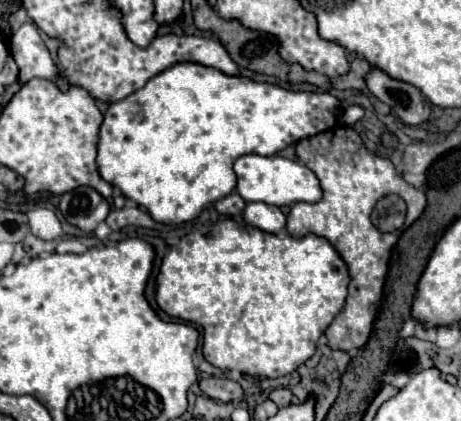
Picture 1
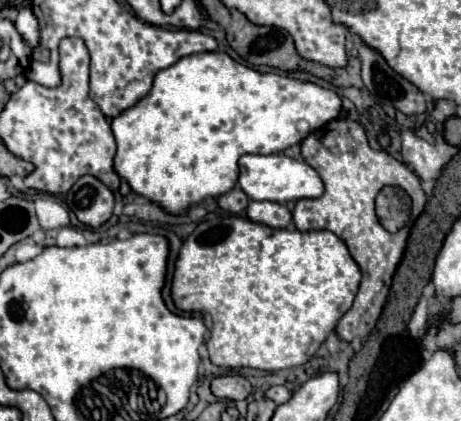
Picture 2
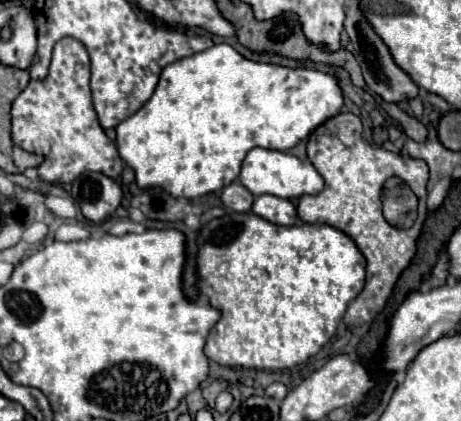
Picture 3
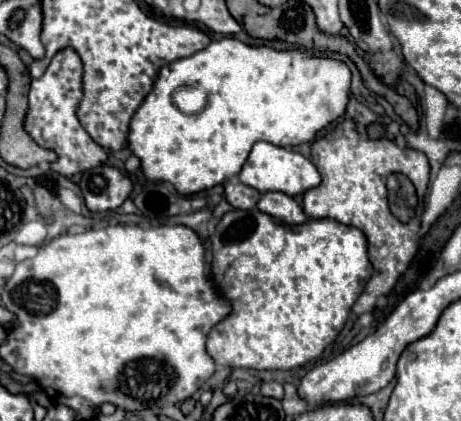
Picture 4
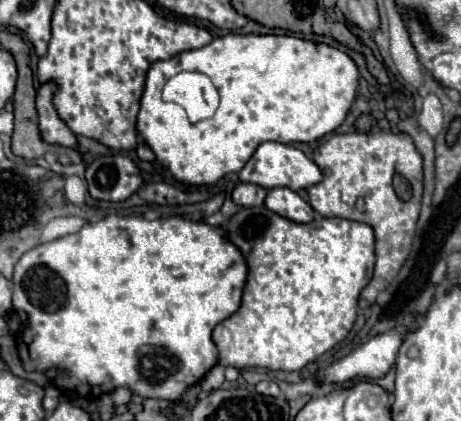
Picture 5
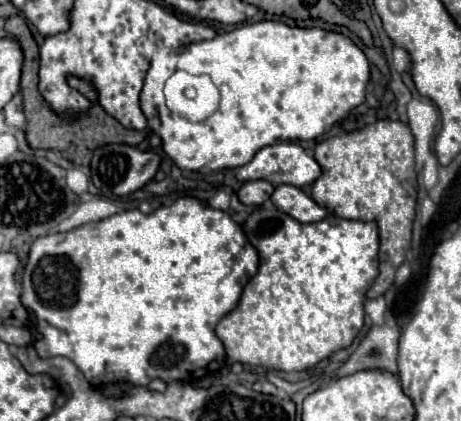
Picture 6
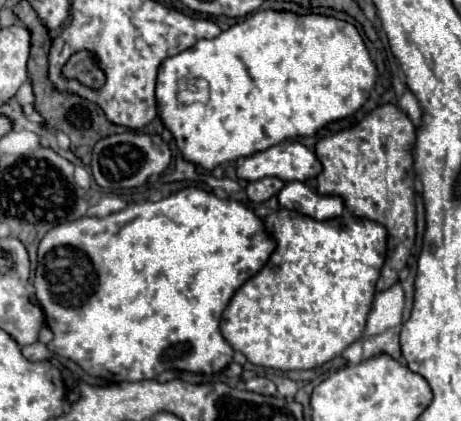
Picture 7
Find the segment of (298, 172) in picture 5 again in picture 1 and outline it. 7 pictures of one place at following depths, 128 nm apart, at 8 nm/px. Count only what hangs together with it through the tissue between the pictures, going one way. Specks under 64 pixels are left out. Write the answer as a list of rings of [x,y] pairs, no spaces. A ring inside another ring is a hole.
[[[248,154],[240,156],[234,164],[234,172],[238,178],[236,190],[244,198],[244,202],[264,202],[272,206],[290,206],[296,202],[308,202],[314,204],[322,198],[322,188],[318,178],[310,168],[296,160],[288,160],[282,156],[258,156],[258,154]]]

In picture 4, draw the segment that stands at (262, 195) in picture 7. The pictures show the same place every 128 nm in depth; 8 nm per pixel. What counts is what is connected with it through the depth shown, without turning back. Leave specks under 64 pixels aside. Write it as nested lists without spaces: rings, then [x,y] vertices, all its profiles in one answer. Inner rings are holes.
[[[228,182],[224,186],[224,194],[226,194],[226,200],[232,208],[238,208],[238,210],[248,210],[248,208],[254,208],[260,200],[260,192],[246,186],[246,184],[232,184]]]

